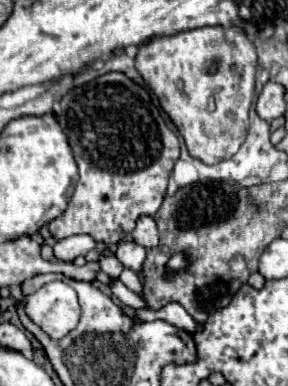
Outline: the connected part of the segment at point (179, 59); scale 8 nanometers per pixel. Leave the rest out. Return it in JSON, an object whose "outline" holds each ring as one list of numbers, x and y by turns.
{"outline":[[204,26,172,36,154,36,138,48,136,70,142,74,144,82,158,96,160,106,166,110,166,114,172,118,172,122,184,136,190,156,202,160,204,164,218,164,238,152,248,134,248,110,254,100,254,70,256,70,256,48,244,34,244,30,240,30,238,26,230,28]]}

